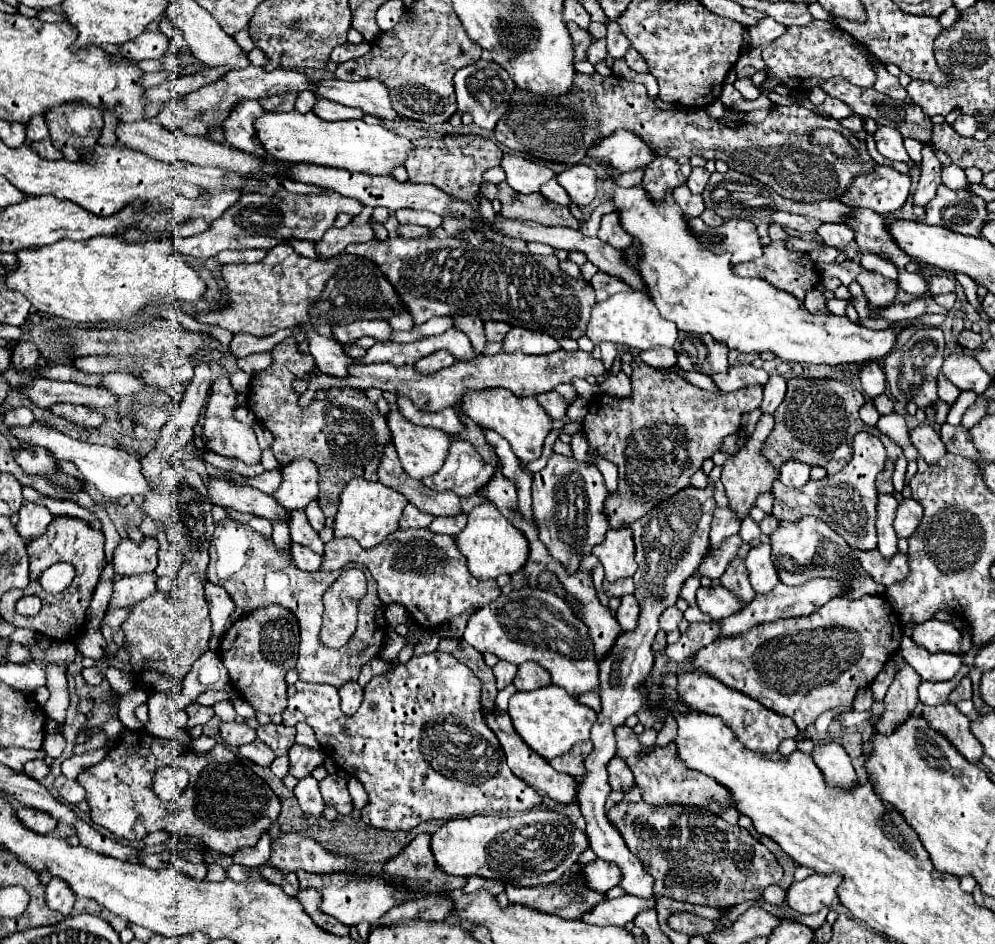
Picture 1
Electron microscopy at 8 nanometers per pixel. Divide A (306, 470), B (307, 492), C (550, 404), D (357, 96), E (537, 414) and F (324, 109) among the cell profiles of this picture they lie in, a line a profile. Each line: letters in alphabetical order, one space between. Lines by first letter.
A B
C
D
E
F

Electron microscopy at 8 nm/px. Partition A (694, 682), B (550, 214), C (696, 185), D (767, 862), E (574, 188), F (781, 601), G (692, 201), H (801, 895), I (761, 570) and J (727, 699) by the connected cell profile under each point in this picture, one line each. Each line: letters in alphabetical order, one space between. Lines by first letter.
A J
B
C
D
E
F
G
H
I

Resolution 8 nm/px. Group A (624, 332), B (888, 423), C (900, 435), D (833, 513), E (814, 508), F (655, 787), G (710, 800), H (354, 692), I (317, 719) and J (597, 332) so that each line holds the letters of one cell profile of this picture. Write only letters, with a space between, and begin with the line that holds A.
A J
B C
D E
F G
H
I

